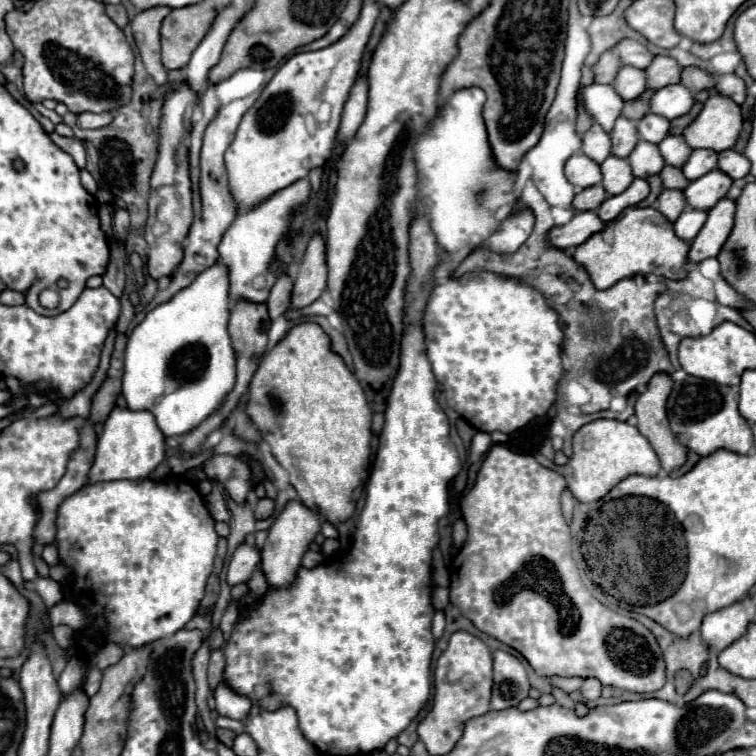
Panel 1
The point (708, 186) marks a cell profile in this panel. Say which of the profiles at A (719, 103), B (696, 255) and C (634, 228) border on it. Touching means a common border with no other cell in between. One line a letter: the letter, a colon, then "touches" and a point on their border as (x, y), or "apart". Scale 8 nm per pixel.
A: apart
B: touches (718, 201)
C: apart

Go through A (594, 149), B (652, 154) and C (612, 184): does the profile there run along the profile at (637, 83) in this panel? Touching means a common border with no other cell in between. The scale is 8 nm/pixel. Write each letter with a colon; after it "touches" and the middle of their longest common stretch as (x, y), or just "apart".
A: apart
B: apart
C: apart

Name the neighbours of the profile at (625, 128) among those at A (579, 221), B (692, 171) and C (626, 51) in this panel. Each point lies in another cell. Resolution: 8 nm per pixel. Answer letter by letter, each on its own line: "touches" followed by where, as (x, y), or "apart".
A: apart
B: apart
C: apart

